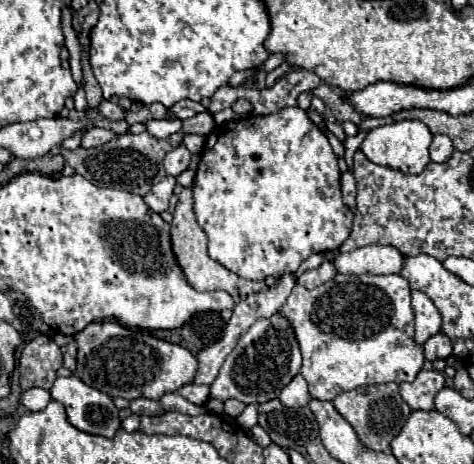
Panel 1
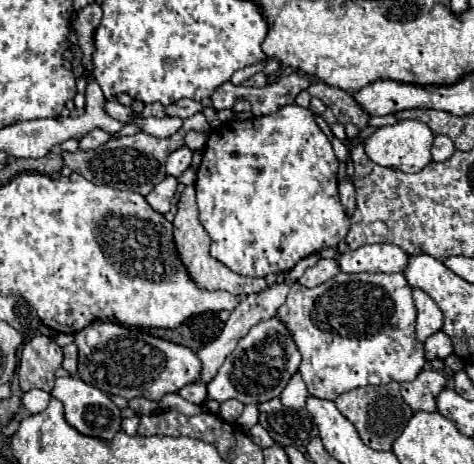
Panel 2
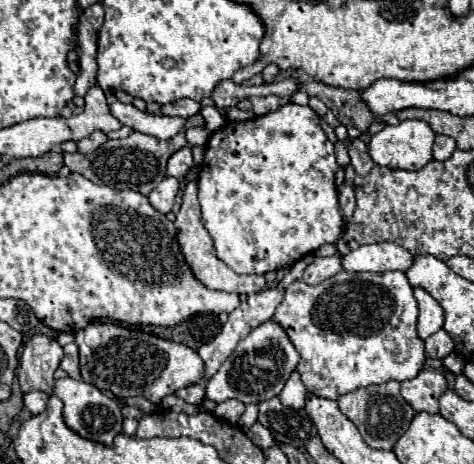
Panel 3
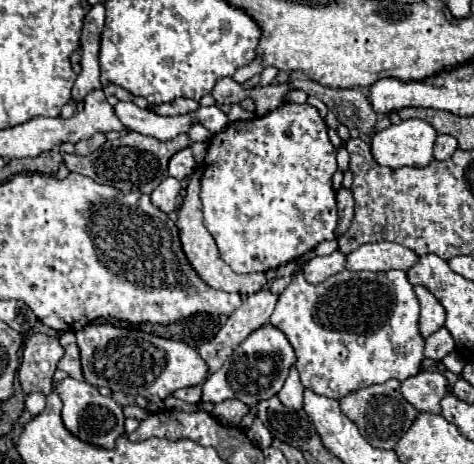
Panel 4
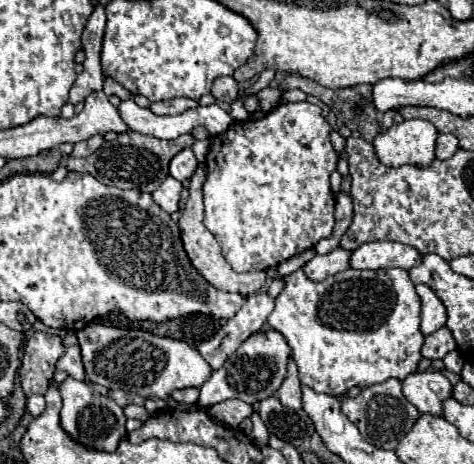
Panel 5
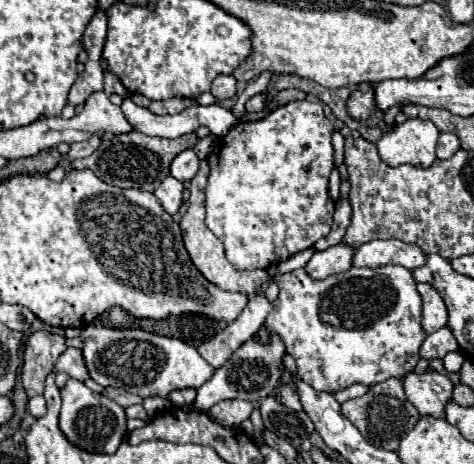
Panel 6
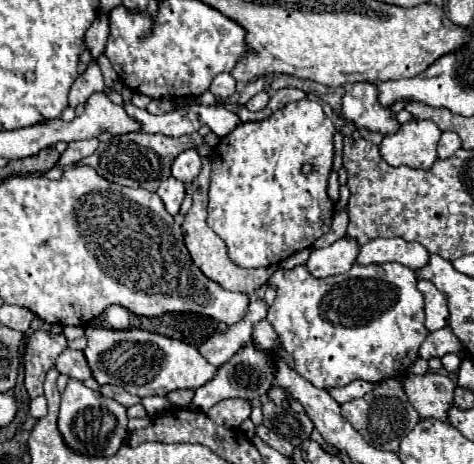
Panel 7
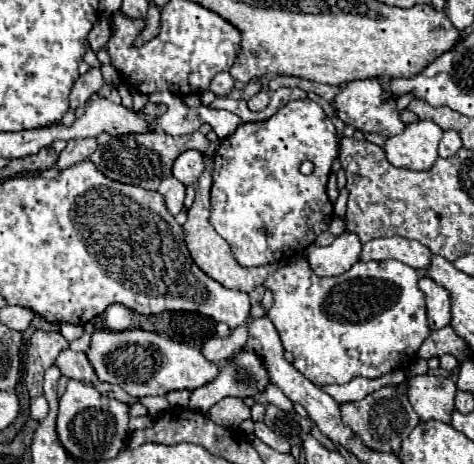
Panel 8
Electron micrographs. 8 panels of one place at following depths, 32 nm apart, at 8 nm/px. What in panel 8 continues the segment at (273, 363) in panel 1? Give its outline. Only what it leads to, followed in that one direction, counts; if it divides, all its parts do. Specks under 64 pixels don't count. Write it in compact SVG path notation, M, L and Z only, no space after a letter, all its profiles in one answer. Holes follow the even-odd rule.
M242 350L220 370L216 380L192 392L188 408L206 414L212 404L226 396L258 398L258 394L262 394L268 382L270 376L260 358L252 350Z

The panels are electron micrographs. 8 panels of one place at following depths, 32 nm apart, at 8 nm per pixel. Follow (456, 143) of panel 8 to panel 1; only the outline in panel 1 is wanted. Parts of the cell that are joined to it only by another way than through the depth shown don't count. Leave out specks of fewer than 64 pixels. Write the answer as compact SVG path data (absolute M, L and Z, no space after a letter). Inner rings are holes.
M434 136L430 146L430 158L432 162L446 162L454 152L452 140L448 136Z

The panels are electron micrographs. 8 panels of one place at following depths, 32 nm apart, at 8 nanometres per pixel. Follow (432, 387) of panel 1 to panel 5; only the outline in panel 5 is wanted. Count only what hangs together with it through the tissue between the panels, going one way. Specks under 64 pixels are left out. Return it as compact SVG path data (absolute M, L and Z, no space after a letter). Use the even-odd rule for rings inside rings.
M436 370L406 376L406 380L402 382L402 390L420 414L432 416L442 416L442 402L452 396L450 380Z

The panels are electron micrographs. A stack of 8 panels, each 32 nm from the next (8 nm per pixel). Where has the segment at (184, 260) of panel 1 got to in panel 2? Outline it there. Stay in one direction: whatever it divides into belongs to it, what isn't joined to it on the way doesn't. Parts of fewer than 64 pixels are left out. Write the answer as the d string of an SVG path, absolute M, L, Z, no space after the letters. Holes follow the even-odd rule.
M194 184L186 186L182 190L182 194L180 194L178 212L176 212L176 218L174 218L174 242L176 242L178 254L180 254L182 262L184 262L184 266L188 268L192 280L200 288L206 288L206 290L226 290L226 292L236 294L236 296L242 292L242 284L244 284L242 276L234 274L230 268L226 268L222 262L218 262L216 258L210 256L210 236L208 236L208 232L204 230L204 226L198 220Z

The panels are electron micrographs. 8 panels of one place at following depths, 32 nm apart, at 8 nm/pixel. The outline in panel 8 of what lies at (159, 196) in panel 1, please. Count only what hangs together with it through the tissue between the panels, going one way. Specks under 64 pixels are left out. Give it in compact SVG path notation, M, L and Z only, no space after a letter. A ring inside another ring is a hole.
M174 176L166 178L166 180L160 184L158 192L166 198L166 206L168 206L168 212L170 212L172 216L176 216L176 214L180 214L180 212L184 210L186 186L184 186L182 182L178 182Z

